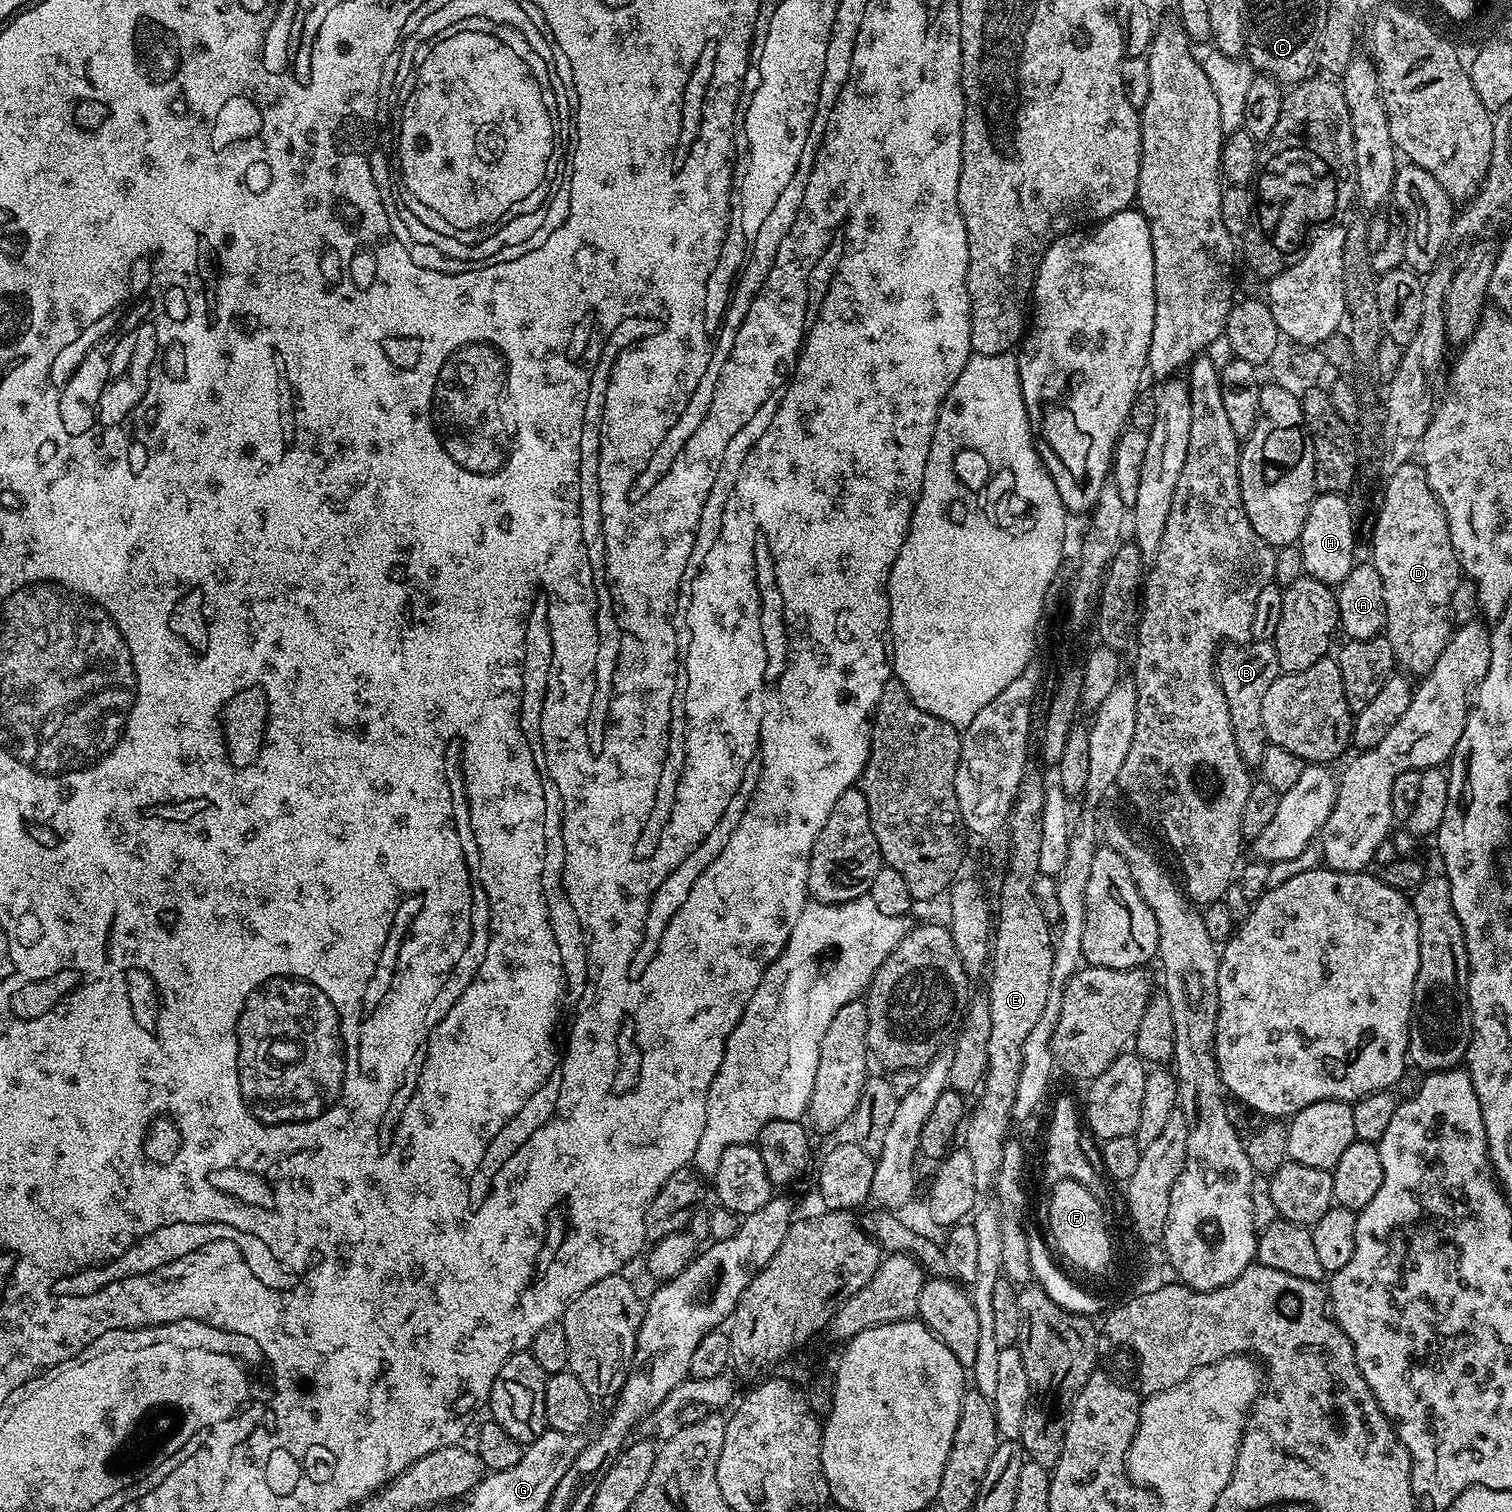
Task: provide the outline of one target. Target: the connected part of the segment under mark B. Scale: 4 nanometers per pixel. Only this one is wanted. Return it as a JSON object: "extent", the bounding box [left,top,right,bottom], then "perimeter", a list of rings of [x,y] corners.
{"extent":[1216,640,1281,766],"perimeter":[[[1252,640],[1247,644],[1229,643],[1217,651],[1216,679],[1220,681],[1226,706],[1230,710],[1230,724],[1238,754],[1249,766],[1259,765],[1264,748],[1269,745],[1268,735],[1262,726],[1262,698],[1266,698],[1266,690],[1274,686],[1281,674],[1275,643],[1266,640]]]}

